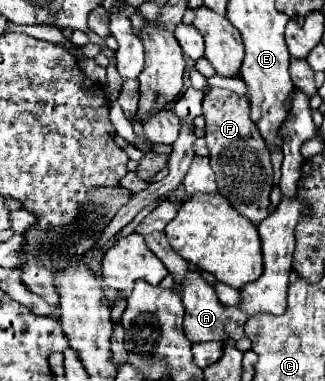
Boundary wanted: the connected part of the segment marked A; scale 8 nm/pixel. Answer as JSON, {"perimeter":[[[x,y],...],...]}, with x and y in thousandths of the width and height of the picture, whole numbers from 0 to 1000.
{"perimeter":[[[578,709],[572,714],[572,735],[560,735],[554,745],[560,756],[560,793],[572,808],[572,829],[566,829],[566,871],[572,887],[603,903],[603,898],[634,898],[634,892],[677,892],[677,887],[745,887],[751,882],[751,845],[757,845],[757,824],[738,808],[702,808],[689,803],[658,756],[646,745],[634,745],[634,735],[615,724],[609,709]]]}

